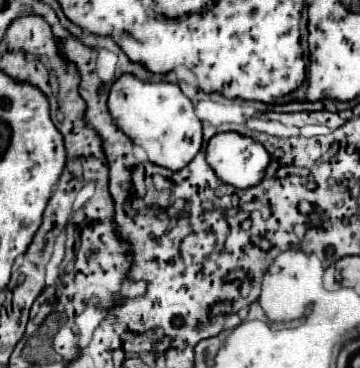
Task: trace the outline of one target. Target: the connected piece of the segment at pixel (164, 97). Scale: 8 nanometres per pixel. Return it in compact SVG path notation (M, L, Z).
M123 74L113 82L107 101L109 112L117 126L141 146L149 162L169 170L185 168L201 150L201 120L195 116L193 102L171 82L141 81L133 74Z

